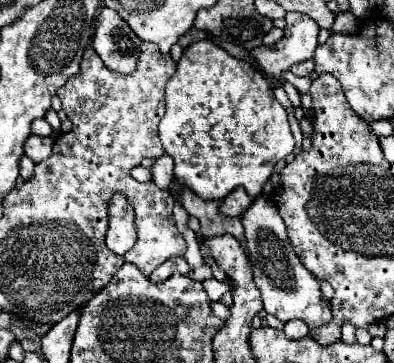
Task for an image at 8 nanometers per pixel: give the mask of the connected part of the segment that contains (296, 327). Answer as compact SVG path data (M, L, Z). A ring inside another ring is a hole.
M290 320L290 322L284 324L284 334L290 340L300 340L300 338L304 338L308 334L308 326L304 322L300 322L300 320Z

